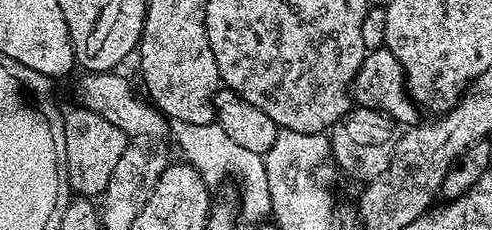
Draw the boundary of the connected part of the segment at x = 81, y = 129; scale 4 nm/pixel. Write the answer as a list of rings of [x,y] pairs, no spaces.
[[[73,107],[62,112],[66,177],[71,193],[98,198],[108,186],[108,178],[112,178],[112,169],[115,168],[116,162],[120,162],[120,154],[124,154],[128,137],[116,126],[112,126],[112,122],[96,114],[94,109]]]

